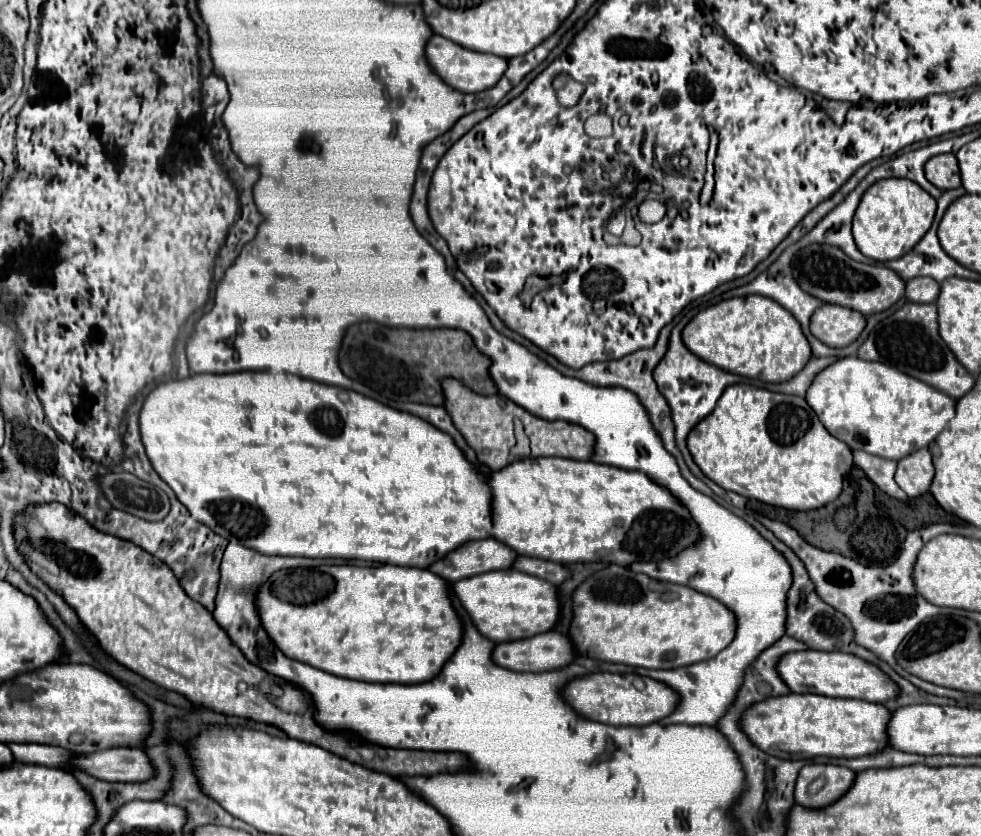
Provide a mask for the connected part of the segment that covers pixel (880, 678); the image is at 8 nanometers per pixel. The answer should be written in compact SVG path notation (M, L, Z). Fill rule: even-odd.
M816 650L788 652L780 656L776 670L778 676L790 688L790 692L798 694L808 692L830 698L856 698L866 702L884 702L898 696L898 686L884 672L880 672L880 668L844 652L816 652Z

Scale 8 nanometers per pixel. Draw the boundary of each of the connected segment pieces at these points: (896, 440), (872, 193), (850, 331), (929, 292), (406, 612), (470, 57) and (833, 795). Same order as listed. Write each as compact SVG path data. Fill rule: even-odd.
M858 356L840 358L830 366L826 366L822 372L818 372L810 388L806 390L806 400L808 406L816 412L818 420L824 424L824 428L834 438L846 442L850 450L864 450L868 454L890 460L900 460L914 450L926 448L950 422L956 404L956 400L952 400L950 396L892 366L886 366L882 362L866 362Z
M884 178L874 182L862 196L854 214L854 240L860 252L872 260L888 262L910 252L932 226L936 200L918 184L904 178Z
M822 304L810 320L810 332L832 348L844 348L852 344L864 330L866 318L860 312L840 308L836 304Z
M912 278L906 282L906 300L910 302L936 302L940 284L932 278Z
M382 564L376 568L362 568L362 566L316 566L316 568L292 568L292 570L280 570L274 572L266 584L260 584L256 592L256 610L260 612L260 622L264 624L264 630L268 636L272 636L274 644L292 660L306 662L310 666L316 666L324 672L330 672L334 676L352 678L352 680L364 680L364 676L374 676L370 682L396 682L396 684L420 684L428 682L438 676L444 662L452 656L452 652L458 648L462 640L462 624L456 616L452 602L448 598L448 582L440 576L432 574L424 568L392 568L390 564Z
M430 36L430 40L426 42L426 48L424 48L424 54L426 54L428 66L432 68L432 72L438 74L448 86L452 86L454 90L460 90L460 92L480 92L480 90L492 88L506 70L504 58L466 50L442 36Z
M808 764L800 770L798 780L796 780L796 792L794 792L796 802L802 806L808 806L808 808L828 806L828 804L836 802L852 786L854 778L856 778L856 774L844 766ZM820 776L826 778L826 784L816 794L808 794L810 782L814 782Z

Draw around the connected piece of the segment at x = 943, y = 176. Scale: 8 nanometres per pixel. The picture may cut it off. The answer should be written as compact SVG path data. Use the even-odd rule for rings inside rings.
M940 154L926 162L926 178L940 190L950 190L960 186L958 160L954 154Z

